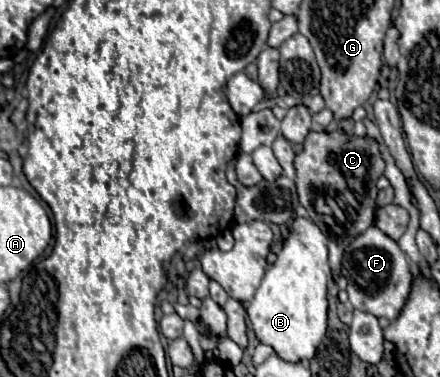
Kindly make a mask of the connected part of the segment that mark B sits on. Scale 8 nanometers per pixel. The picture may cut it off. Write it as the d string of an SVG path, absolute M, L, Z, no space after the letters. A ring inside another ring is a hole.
M296 216L290 226L290 236L284 238L284 246L276 254L276 262L266 270L256 296L246 310L258 340L270 344L282 360L310 360L325 338L328 278L330 266L324 232L310 218Z

